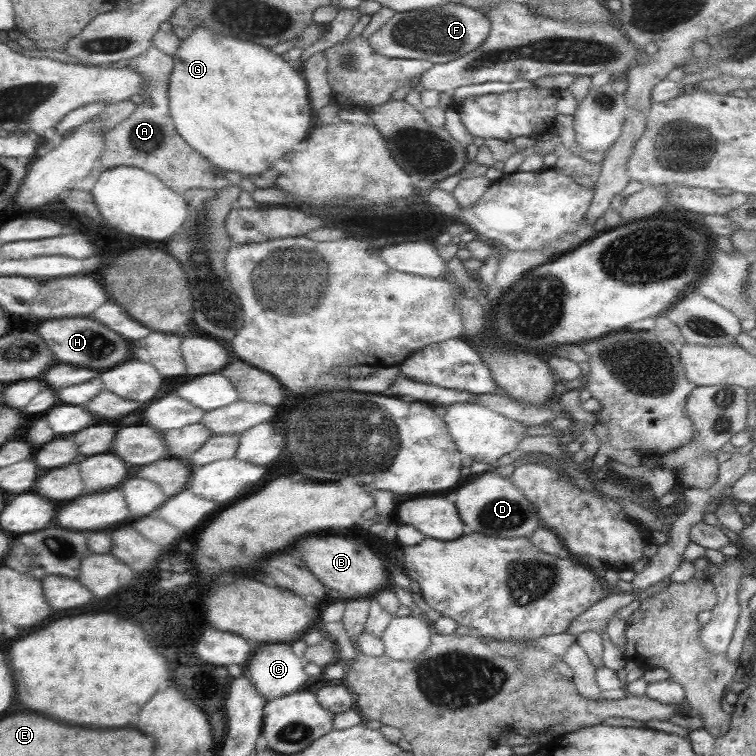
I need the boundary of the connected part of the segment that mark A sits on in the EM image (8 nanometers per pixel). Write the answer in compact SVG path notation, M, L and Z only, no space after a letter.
M151 46L141 54L127 59L126 66L135 69L143 79L143 88L139 94L143 96L143 102L135 106L126 120L101 134L103 137L101 154L95 162L95 168L81 180L79 187L89 191L99 173L116 166L129 166L153 174L167 188L177 193L191 188L221 190L228 187L230 182L225 179L223 170L217 170L203 156L187 146L172 126L166 91L169 73L173 68L171 56Z

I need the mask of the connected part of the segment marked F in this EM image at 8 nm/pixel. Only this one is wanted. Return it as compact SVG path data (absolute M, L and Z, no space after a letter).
M452 3L435 6L435 8L413 9L397 12L369 35L369 46L381 56L428 60L431 64L443 64L449 60L476 50L489 33L490 22L481 12L462 4Z

